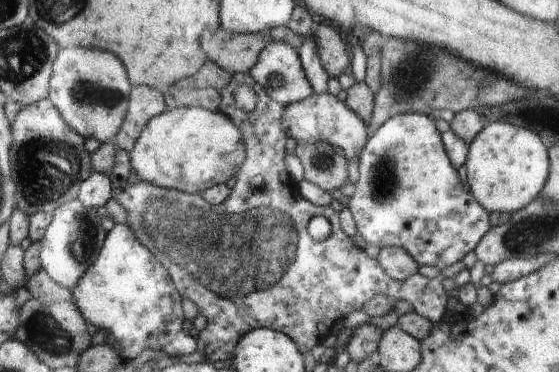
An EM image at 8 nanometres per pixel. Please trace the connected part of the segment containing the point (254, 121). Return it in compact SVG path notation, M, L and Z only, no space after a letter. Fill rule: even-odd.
M250 72L235 73L231 83L227 88L221 91L221 99L219 110L224 115L228 116L228 119L232 119L232 123L235 123L240 131L244 131L244 139L248 139L248 163L244 163L244 171L240 171L240 175L237 175L237 180L234 187L231 188L230 195L220 205L208 203L202 199L201 194L189 194L180 190L168 189L162 186L157 186L153 183L148 183L142 179L134 178L132 181L126 183L124 187L114 188L114 198L125 208L128 213L128 223L132 226L132 229L139 236L140 241L144 243L144 247L148 248L152 255L167 268L167 271L171 278L175 282L175 287L179 289L180 295L188 297L194 305L198 307L199 315L206 317L207 325L201 331L195 333L196 343L199 343L197 347L198 353L204 356L210 356L214 351L219 349L233 354L237 349L238 343L242 341L243 335L250 333L256 328L268 328L274 329L279 332L284 332L284 335L291 336L297 344L299 344L299 350L304 353L312 351L312 349L321 344L324 339L328 337L333 331L334 325L337 321L344 319L349 313L357 312L362 309L362 306L368 299L374 297L374 295L386 295L386 297L392 297L392 299L404 299L414 312L418 315L422 315L431 321L432 323L438 323L445 318L448 312L446 307L449 296L442 286L440 277L428 278L420 273L410 275L408 279L404 281L396 281L383 270L383 266L379 263L378 259L373 259L363 249L357 248L352 242L352 237L349 237L342 228L342 220L339 218L339 213L332 208L332 206L317 206L312 205L311 202L302 199L298 187L294 183L284 183L284 177L288 177L286 169L284 169L284 143L286 143L286 137L284 137L283 130L283 113L286 107L273 100L271 96L267 94L262 87L252 80ZM246 84L257 95L257 104L253 112L245 112L236 106L234 103L234 93L237 88ZM323 216L325 217L332 227L330 235L322 242L317 242L308 234L308 222L312 217Z

